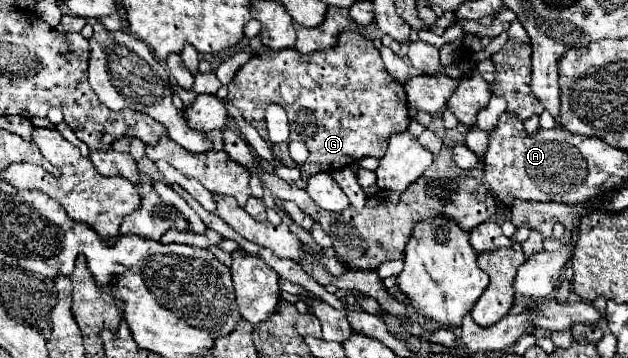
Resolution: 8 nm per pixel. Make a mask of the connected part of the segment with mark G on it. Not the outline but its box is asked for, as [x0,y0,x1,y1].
[228,32,410,182]

